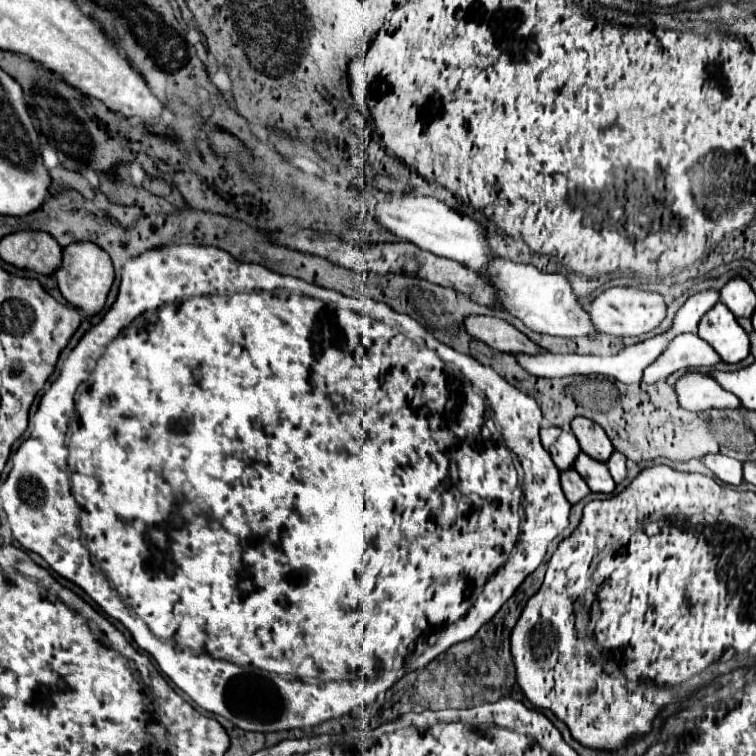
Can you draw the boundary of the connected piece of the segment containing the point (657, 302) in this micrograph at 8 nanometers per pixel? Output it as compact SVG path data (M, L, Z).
M613 286L603 290L587 308L587 314L597 332L611 336L641 336L659 326L665 316L665 300L657 292L641 290L635 286Z

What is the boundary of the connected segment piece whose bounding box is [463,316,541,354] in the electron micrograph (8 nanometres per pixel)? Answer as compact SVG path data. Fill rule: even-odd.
M465 316L465 332L501 352L537 354L541 348L509 322L497 316Z

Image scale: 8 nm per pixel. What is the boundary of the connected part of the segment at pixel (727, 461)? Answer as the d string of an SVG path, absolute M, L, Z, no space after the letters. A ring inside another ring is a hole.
M705 454L705 456L701 456L701 462L703 462L717 478L721 478L721 480L727 482L727 484L739 484L739 482L743 482L741 462L739 462L739 460L733 460L733 458L723 456L723 454Z

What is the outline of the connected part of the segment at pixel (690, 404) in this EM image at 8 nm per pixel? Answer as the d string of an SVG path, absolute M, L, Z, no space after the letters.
M685 372L677 384L675 392L679 404L685 410L707 410L707 408L739 408L741 402L735 394L723 390L709 374Z

